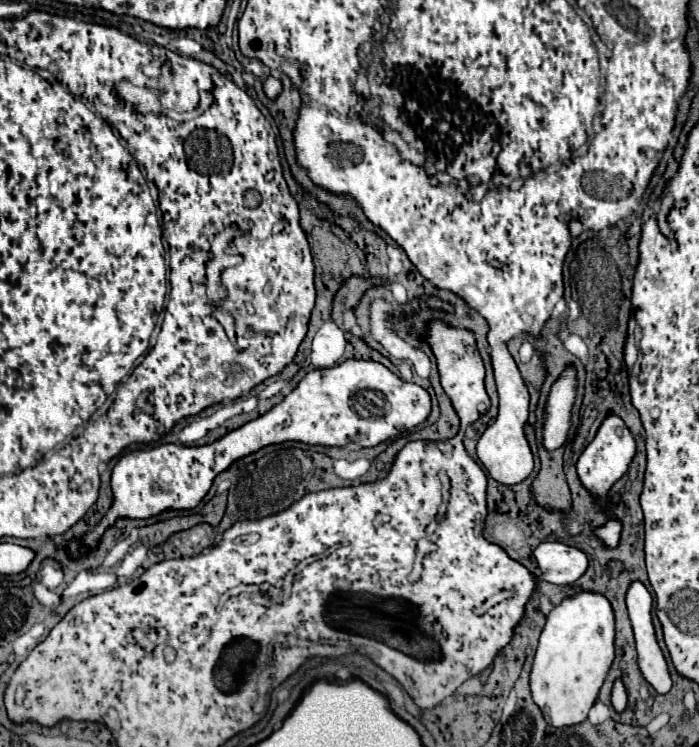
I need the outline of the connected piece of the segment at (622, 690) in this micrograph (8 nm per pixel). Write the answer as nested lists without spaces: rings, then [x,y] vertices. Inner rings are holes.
[[[616,679],[614,687],[612,687],[612,707],[618,713],[626,711],[626,707],[628,707],[628,693],[626,693],[626,687],[624,687],[622,679]]]

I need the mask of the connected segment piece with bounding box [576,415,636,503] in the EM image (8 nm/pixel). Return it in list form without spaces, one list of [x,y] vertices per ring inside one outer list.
[[[616,415],[608,416],[598,429],[594,441],[583,450],[576,461],[576,469],[582,485],[598,503],[606,501],[610,487],[628,471],[634,453],[636,453],[636,443],[624,421]]]

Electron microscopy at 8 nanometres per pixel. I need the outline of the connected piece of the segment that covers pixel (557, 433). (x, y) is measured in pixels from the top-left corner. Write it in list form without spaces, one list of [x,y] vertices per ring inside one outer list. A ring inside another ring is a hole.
[[[566,369],[562,377],[554,383],[546,405],[544,447],[550,451],[562,447],[562,443],[566,441],[574,395],[576,395],[576,373],[574,369]]]

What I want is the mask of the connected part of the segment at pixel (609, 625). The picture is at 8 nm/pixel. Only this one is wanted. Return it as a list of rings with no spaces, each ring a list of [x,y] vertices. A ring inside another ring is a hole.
[[[582,591],[556,605],[544,625],[536,649],[530,689],[534,703],[552,727],[570,727],[586,721],[598,691],[614,661],[614,611],[600,593]]]

